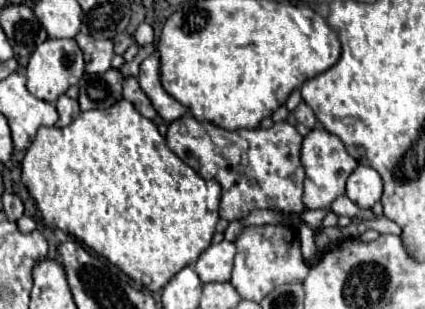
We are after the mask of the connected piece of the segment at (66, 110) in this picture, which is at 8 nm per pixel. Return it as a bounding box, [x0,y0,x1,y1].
[55,94,81,128]

